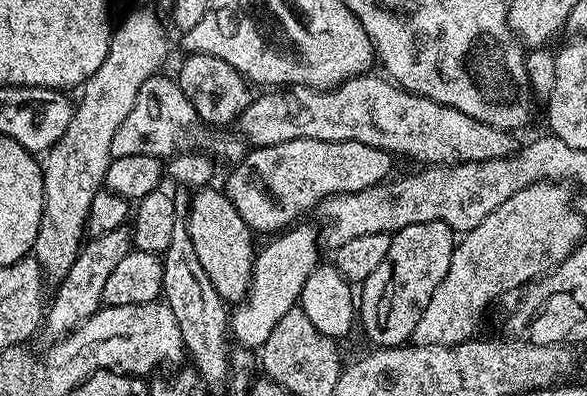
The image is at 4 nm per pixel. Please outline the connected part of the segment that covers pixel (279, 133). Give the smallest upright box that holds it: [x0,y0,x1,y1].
[235,75,517,165]

